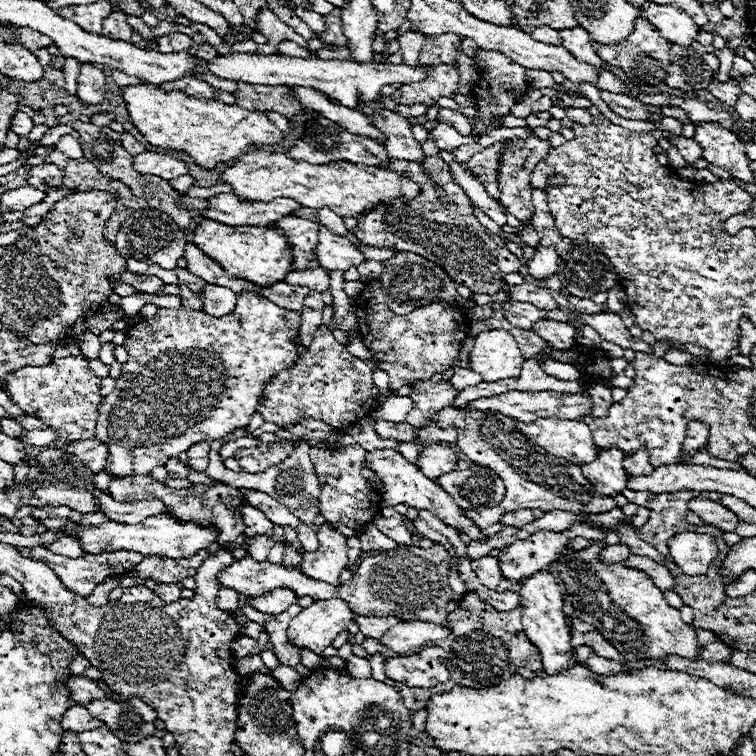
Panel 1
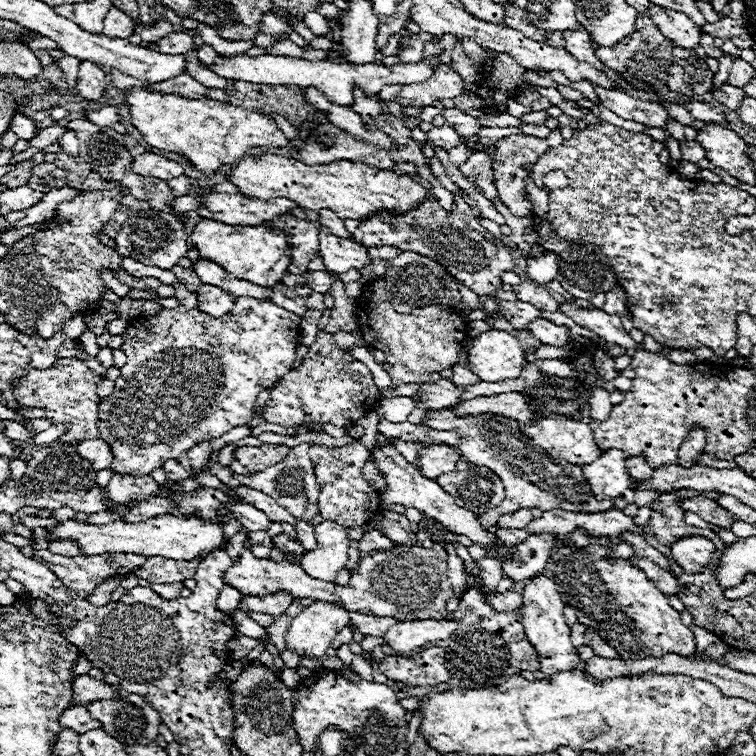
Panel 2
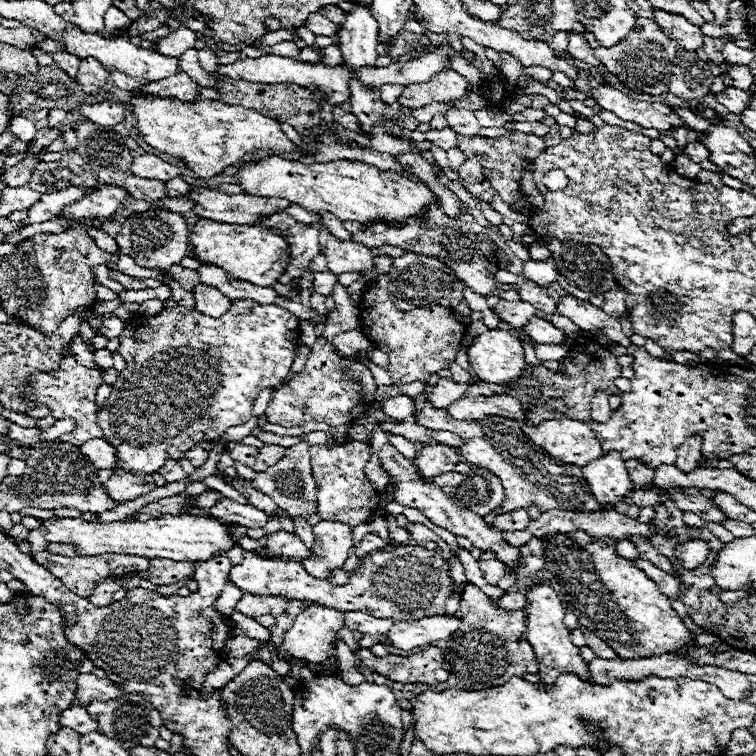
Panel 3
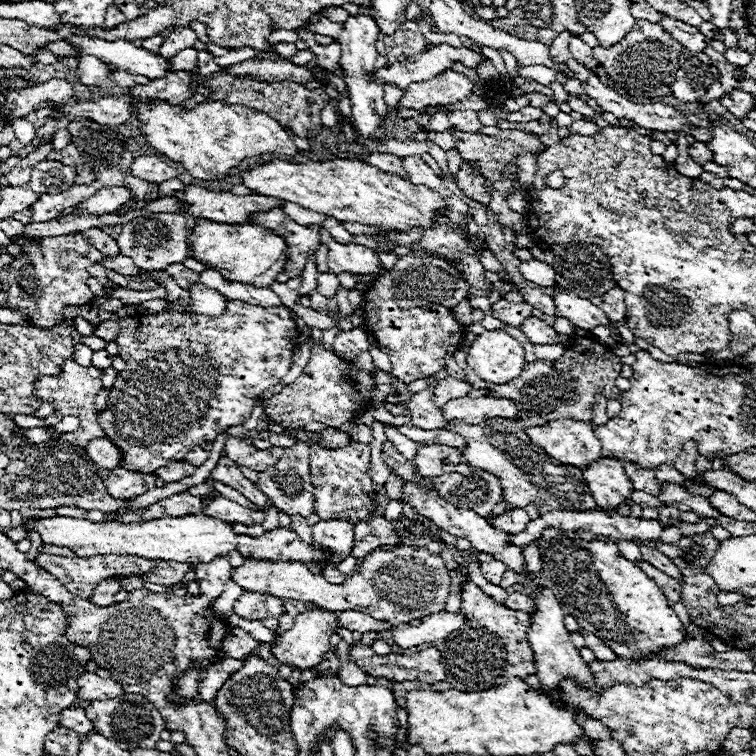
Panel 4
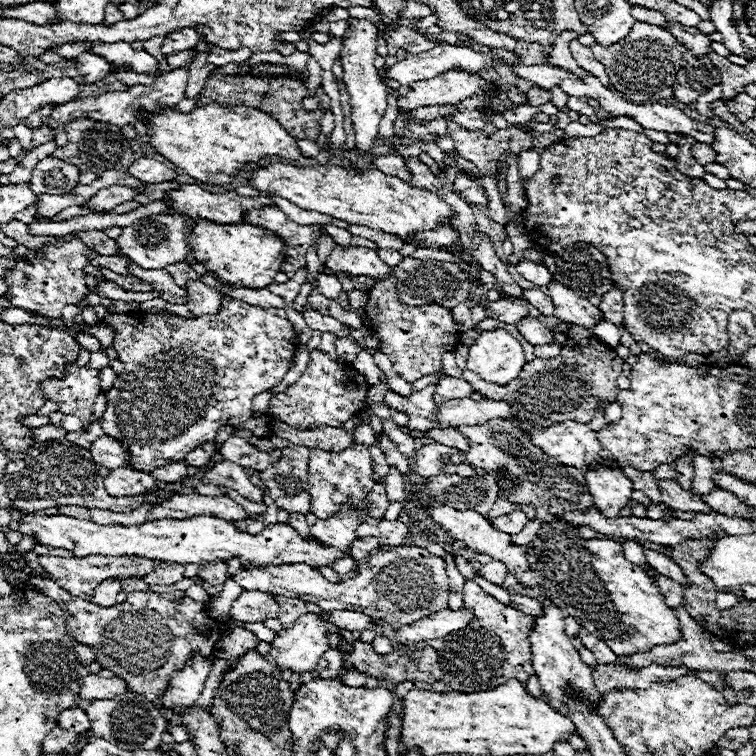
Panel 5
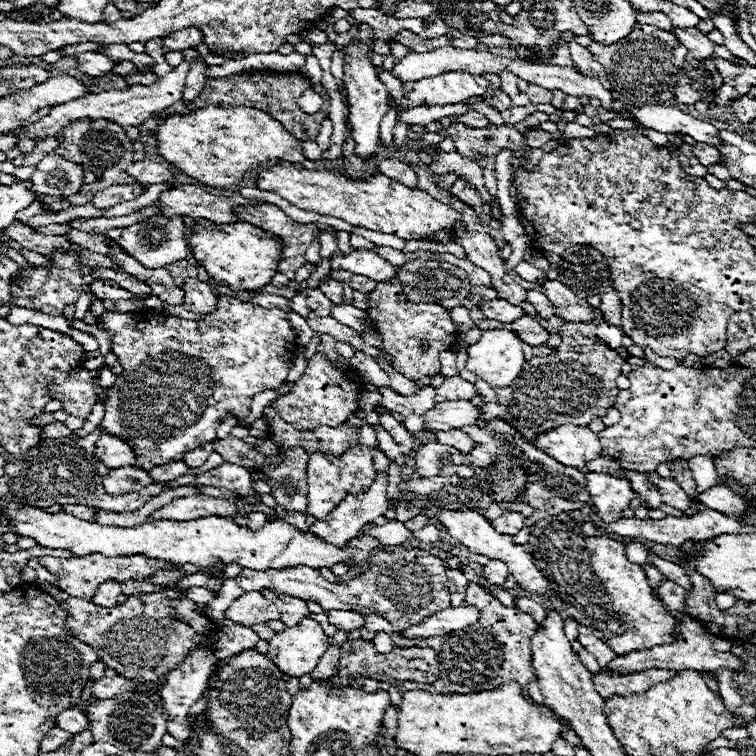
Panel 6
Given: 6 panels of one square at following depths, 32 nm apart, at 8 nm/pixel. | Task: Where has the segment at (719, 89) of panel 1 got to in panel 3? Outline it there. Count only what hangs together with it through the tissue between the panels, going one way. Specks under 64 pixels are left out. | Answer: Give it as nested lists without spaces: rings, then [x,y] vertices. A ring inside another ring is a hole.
[[[728,88],[726,92],[722,92],[722,94],[716,96],[716,100],[722,106],[726,106],[732,114],[736,114],[736,116],[740,116],[746,110],[750,98],[752,96],[748,92],[744,92],[744,90],[740,90],[740,88]]]

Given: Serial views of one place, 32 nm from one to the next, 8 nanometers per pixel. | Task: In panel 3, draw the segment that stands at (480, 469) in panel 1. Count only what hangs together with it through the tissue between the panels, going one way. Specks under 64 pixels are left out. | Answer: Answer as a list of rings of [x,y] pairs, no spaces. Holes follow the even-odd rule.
[[[472,466],[468,474],[448,472],[432,478],[444,494],[456,502],[456,506],[468,506],[468,510],[484,516],[504,502],[504,488],[496,474]]]

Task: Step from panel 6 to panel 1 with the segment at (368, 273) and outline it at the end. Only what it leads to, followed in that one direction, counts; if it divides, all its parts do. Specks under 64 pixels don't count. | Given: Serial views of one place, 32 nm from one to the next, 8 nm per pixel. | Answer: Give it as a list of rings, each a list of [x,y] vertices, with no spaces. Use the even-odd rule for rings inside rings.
[[[318,228],[318,246],[314,256],[326,270],[342,270],[346,272],[350,266],[360,266],[366,262],[364,254],[344,236],[332,234],[328,228]]]

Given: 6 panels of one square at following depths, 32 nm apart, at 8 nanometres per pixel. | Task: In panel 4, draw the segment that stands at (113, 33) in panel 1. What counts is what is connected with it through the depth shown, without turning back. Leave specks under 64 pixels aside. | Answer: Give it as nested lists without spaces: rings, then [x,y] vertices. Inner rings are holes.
[[[112,4],[112,6],[108,6],[108,10],[106,10],[106,20],[104,20],[104,26],[106,28],[114,28],[116,24],[120,24],[120,22],[126,22],[126,18],[124,18],[124,14]]]

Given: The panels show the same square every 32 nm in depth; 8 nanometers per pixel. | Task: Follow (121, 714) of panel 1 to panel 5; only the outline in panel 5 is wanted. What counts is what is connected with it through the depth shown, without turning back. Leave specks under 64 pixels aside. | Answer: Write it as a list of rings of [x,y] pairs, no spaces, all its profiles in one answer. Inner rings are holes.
[[[126,692],[112,700],[92,700],[86,706],[86,714],[92,722],[92,736],[120,742],[116,746],[124,746],[124,750],[158,750],[162,734],[166,732],[166,720],[160,710],[138,692]]]

